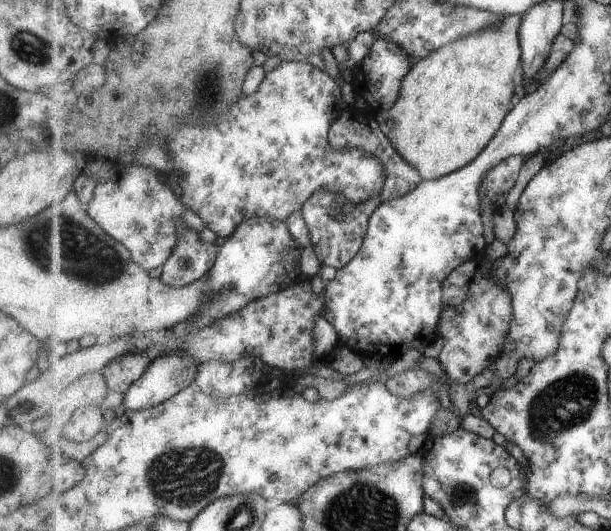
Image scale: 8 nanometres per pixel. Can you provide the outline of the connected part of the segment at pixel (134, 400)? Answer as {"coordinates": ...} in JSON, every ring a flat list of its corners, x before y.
{"coordinates":[[160,356,148,366,146,373,140,381,134,382,128,393,124,396,124,410,126,412,140,412,146,408,159,406,170,398,176,396,184,390,195,385,196,374,198,374,198,362,188,360,182,356]]}

